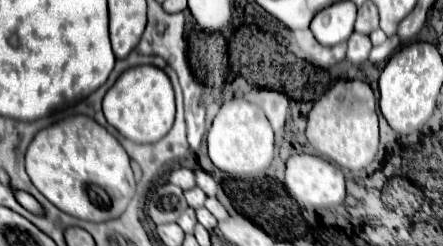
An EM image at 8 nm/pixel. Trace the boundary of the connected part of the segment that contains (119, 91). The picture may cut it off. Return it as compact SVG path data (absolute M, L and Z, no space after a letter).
M140 65L126 69L118 81L108 89L102 101L106 121L118 129L120 135L134 143L156 143L172 127L175 120L176 104L174 89L168 75L154 65Z

